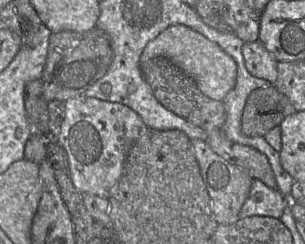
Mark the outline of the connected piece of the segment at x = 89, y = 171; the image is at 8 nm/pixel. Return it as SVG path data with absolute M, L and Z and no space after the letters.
M81 95L64 102L65 116L57 142L67 154L69 174L81 194L94 194L108 199L111 189L120 179L129 150L149 128L141 117L126 105Z

